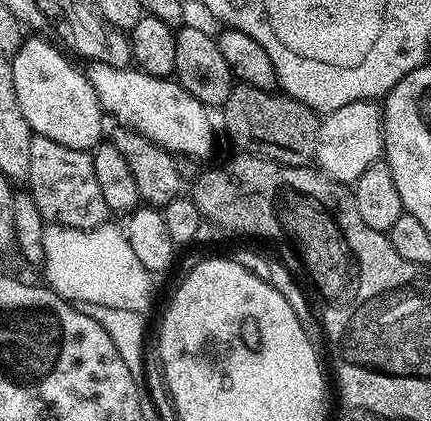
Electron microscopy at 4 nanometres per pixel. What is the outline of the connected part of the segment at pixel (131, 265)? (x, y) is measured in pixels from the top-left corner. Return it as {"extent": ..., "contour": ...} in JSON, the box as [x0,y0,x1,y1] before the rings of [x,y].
{"extent":[42,224,153,314],"contour":[[[105,224],[93,230],[75,230],[65,226],[44,227],[46,260],[42,267],[47,285],[73,304],[102,304],[106,308],[126,308],[126,312],[144,314],[152,306],[153,275],[142,268],[119,225]]]}

